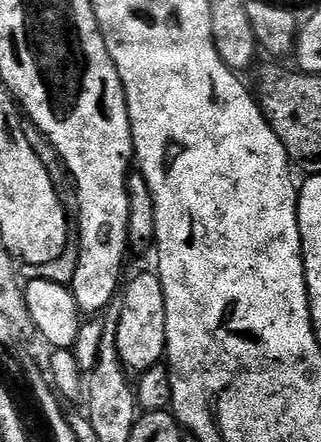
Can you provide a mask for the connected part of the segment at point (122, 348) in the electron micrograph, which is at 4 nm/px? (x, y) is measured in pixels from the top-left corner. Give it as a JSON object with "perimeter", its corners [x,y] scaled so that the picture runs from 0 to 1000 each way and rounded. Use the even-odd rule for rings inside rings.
{"perimeter":[[[483,615],[436,618],[411,638],[380,654],[380,679],[371,683],[374,719],[361,751],[361,783],[374,819],[389,837],[439,848],[514,814],[523,796],[517,776],[517,676],[505,640]]]}

